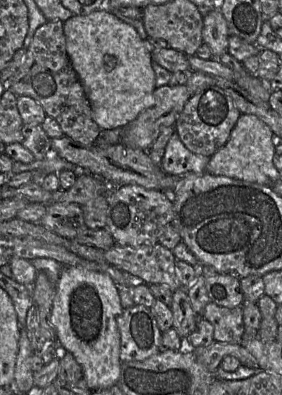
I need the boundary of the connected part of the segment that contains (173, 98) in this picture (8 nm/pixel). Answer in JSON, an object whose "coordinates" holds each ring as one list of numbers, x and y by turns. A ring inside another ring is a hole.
{"coordinates":[[186,85,158,87,154,104,124,127,121,144,148,151,165,127,174,127,190,98]]}

